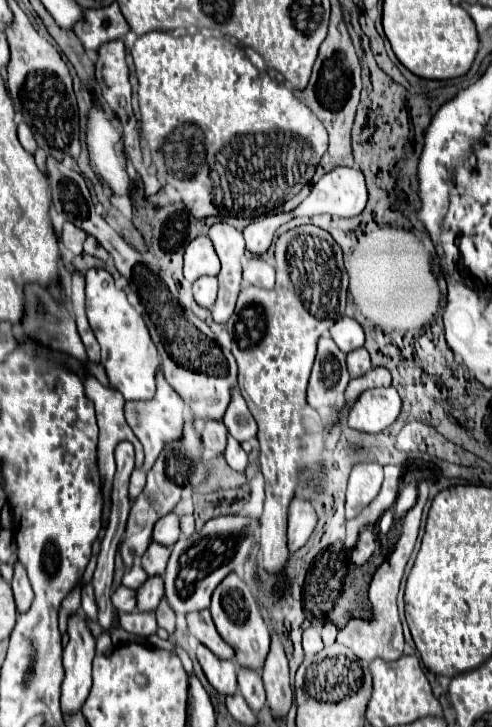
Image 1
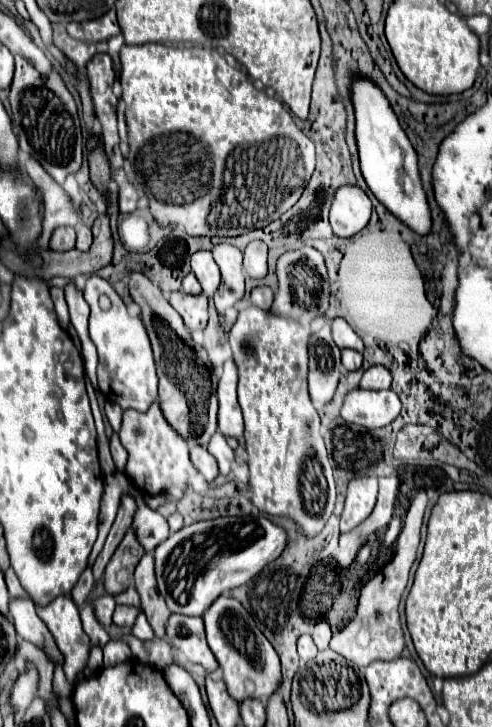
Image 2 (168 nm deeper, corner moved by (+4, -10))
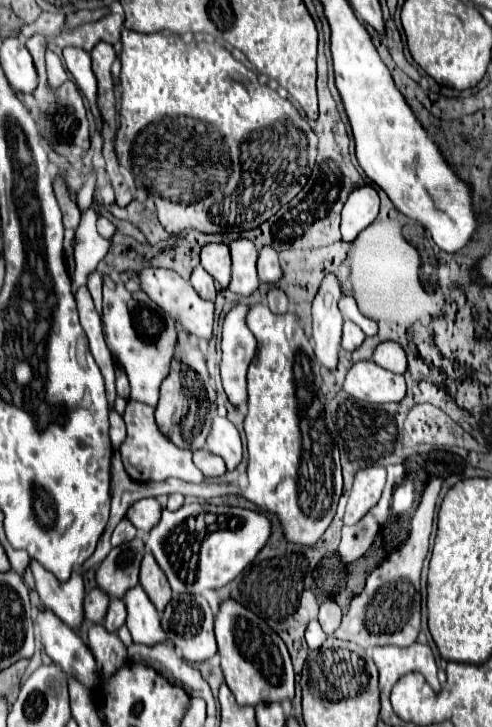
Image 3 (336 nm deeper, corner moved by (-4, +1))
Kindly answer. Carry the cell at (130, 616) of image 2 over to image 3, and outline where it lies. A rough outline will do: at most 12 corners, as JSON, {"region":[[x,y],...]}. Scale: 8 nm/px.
{"region":[[111,599],[103,627],[109,633],[125,623],[125,603]]}

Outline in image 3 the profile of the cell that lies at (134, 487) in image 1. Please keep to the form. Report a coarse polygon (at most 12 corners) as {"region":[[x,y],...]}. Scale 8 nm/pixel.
{"region":[[123,521],[113,531],[111,545],[117,547],[137,537],[131,521]]}

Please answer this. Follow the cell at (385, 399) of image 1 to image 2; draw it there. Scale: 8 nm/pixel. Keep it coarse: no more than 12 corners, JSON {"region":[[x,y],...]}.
{"region":[[355,388],[341,418],[369,430],[401,412],[393,390]]}

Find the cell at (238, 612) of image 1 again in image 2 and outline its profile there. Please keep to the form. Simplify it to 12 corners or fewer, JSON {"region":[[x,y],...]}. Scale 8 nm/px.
{"region":[[223,594],[203,618],[229,694],[269,698],[277,652],[239,600]]}

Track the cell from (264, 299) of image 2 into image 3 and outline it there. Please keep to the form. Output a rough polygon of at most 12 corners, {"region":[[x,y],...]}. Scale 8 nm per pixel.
{"region":[[273,287],[267,293],[267,307],[277,315],[289,311],[287,295]]}

